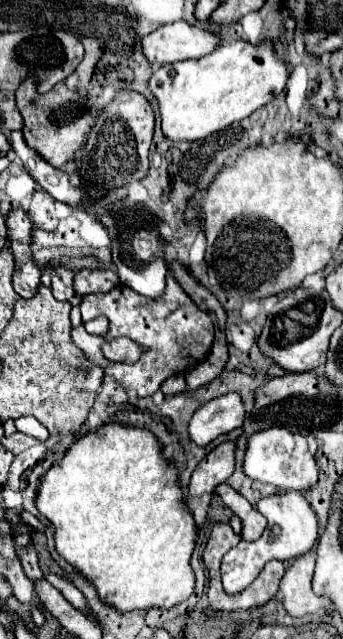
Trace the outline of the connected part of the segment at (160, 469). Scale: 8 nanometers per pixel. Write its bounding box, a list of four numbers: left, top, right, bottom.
[36,422,198,612]

